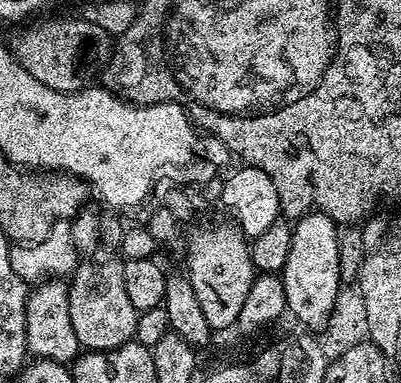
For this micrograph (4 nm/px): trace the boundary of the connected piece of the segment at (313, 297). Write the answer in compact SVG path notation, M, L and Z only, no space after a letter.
M309 212L292 225L293 241L291 242L291 254L287 254L285 268L279 273L285 291L286 309L309 330L325 330L328 320L331 318L332 308L335 306L337 292L343 287L343 281L339 274L339 226L329 216L322 212Z

